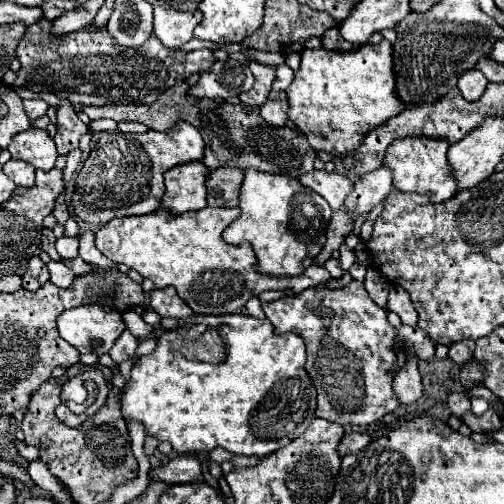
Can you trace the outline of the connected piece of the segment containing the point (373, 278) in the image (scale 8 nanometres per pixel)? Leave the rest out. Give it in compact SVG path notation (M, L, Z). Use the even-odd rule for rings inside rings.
M369 268L367 270L367 276L365 276L365 290L367 294L377 300L379 306L385 308L385 302L387 302L387 292L389 292L389 286L385 276L381 276L381 272L377 272L377 268Z

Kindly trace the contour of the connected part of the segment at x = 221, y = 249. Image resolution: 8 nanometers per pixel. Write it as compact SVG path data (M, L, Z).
M207 206L181 216L157 210L145 216L115 218L97 230L95 240L97 248L109 260L137 270L143 278L149 278L155 288L175 286L177 294L193 308L193 312L205 316L237 314L245 308L245 302L251 296L259 296L265 290L293 290L297 294L331 278L323 266L313 264L301 276L281 276L281 280L257 272L257 258L249 244L235 246L223 240L223 230L237 216L241 216L239 208Z

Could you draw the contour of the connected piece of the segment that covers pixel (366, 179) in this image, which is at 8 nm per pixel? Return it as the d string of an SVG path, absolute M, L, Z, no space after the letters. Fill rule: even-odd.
M385 166L373 170L365 176L359 176L355 180L353 192L345 198L343 210L349 212L353 218L369 214L377 204L381 204L387 198L391 188L393 188L391 172Z

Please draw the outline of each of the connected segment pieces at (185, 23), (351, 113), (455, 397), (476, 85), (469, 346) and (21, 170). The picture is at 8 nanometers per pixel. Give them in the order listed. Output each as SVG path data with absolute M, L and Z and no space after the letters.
M155 8L155 36L167 48L179 48L181 44L193 38L193 28L201 22L201 12L181 12L181 10L165 10Z
M387 40L379 44L365 44L353 52L329 52L325 48L303 50L301 54L301 68L295 72L295 80L285 90L289 98L289 118L297 124L297 128L307 136L309 144L315 150L329 152L335 164L341 164L347 156L355 156L361 140L375 130L377 126L385 124L389 118L403 112L401 100L397 100L395 76L393 76L393 46Z
M449 394L449 408L451 408L453 416L457 416L461 420L463 414L467 414L471 410L471 400L467 394Z
M469 70L469 72L463 72L463 76L457 82L457 86L459 86L459 90L461 90L465 100L475 102L477 98L483 96L485 86L487 86L487 78L479 70Z
M463 340L463 342L457 342L455 346L449 348L449 358L451 358L455 364L463 366L467 360L473 358L473 350L475 350L475 342L473 342L473 340L471 340L471 342Z
M9 160L3 166L3 172L9 180L13 180L17 186L29 188L35 182L35 168L31 164L25 164L23 160Z

